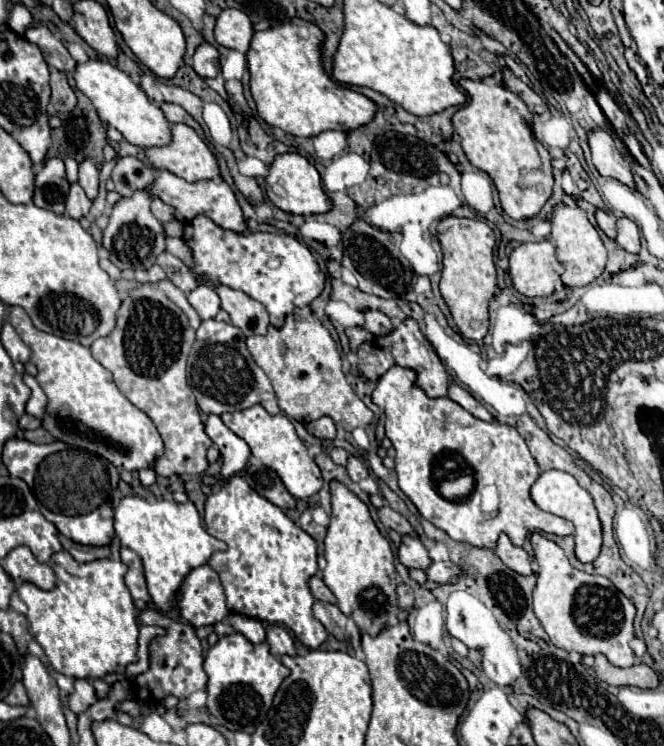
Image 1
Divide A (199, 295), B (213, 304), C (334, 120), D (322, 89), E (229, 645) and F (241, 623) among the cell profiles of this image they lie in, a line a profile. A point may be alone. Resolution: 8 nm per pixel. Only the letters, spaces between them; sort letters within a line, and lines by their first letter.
A B
C D
E
F

